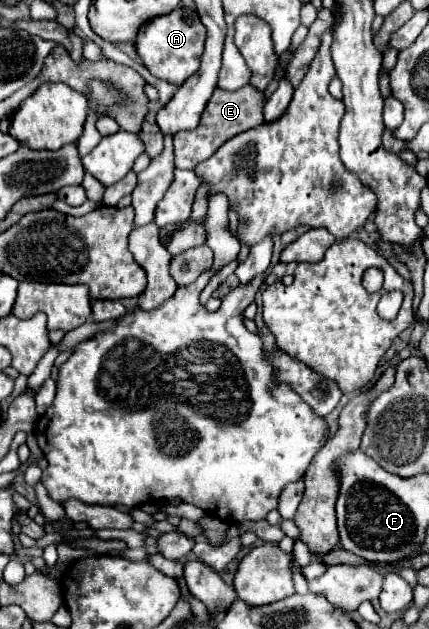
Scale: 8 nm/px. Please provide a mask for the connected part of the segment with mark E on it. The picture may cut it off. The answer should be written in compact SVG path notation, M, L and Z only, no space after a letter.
M246 85L238 91L222 91L216 89L214 95L210 97L200 123L192 131L180 131L174 135L174 157L176 157L176 167L178 169L194 169L198 163L210 159L218 147L222 147L228 139L234 135L248 131L256 125L262 125L262 107L264 107L264 97L260 91L254 87Z

